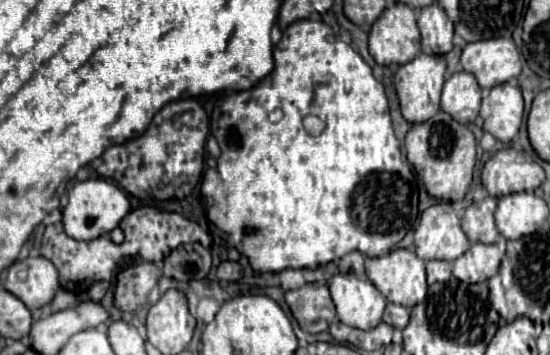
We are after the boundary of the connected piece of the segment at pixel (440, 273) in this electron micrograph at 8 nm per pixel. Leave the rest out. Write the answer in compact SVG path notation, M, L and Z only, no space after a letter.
M428 261L426 275L430 285L436 281L448 281L452 277L452 265L448 261Z

